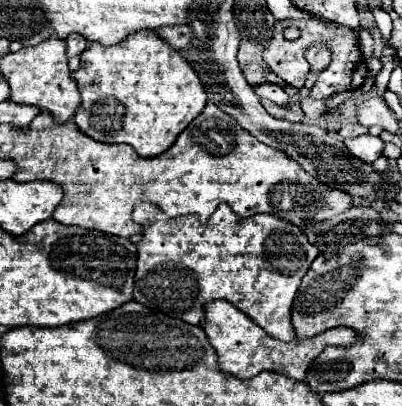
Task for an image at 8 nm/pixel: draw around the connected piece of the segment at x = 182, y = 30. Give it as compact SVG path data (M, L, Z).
M165 26L161 30L153 30L159 38L163 38L173 48L183 48L191 42L191 28L189 26Z

